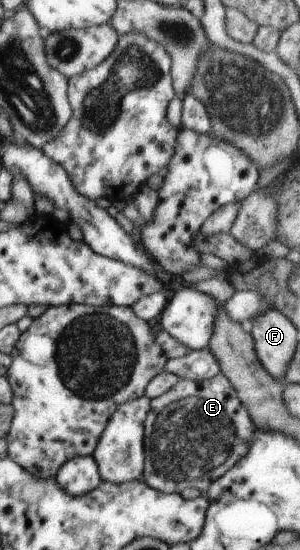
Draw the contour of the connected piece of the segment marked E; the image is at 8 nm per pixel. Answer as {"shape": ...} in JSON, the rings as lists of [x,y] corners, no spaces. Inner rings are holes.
{"shape":[[[219,371],[219,374],[213,376],[213,378],[205,379],[202,381],[193,381],[193,380],[185,380],[179,379],[179,382],[172,386],[165,394],[158,396],[157,398],[151,399],[150,411],[147,413],[146,420],[144,422],[145,434],[144,434],[144,471],[142,474],[141,480],[154,488],[155,490],[160,490],[164,493],[177,493],[187,492],[187,488],[197,488],[201,491],[205,497],[207,497],[207,493],[209,490],[209,486],[214,480],[217,480],[220,476],[223,476],[225,472],[229,472],[247,452],[249,452],[249,446],[251,446],[251,440],[253,440],[253,434],[255,434],[255,425],[251,420],[247,409],[241,404],[239,400],[237,391],[233,388],[229,379]]]}

